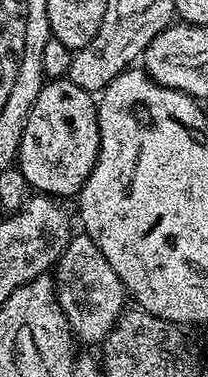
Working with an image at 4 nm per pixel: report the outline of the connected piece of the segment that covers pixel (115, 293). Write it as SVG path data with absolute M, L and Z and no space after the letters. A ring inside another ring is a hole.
M78 232L70 239L52 270L58 303L70 325L70 333L79 343L101 343L118 323L118 317L127 309L126 286L112 272L112 264L104 260L100 248L85 233Z

